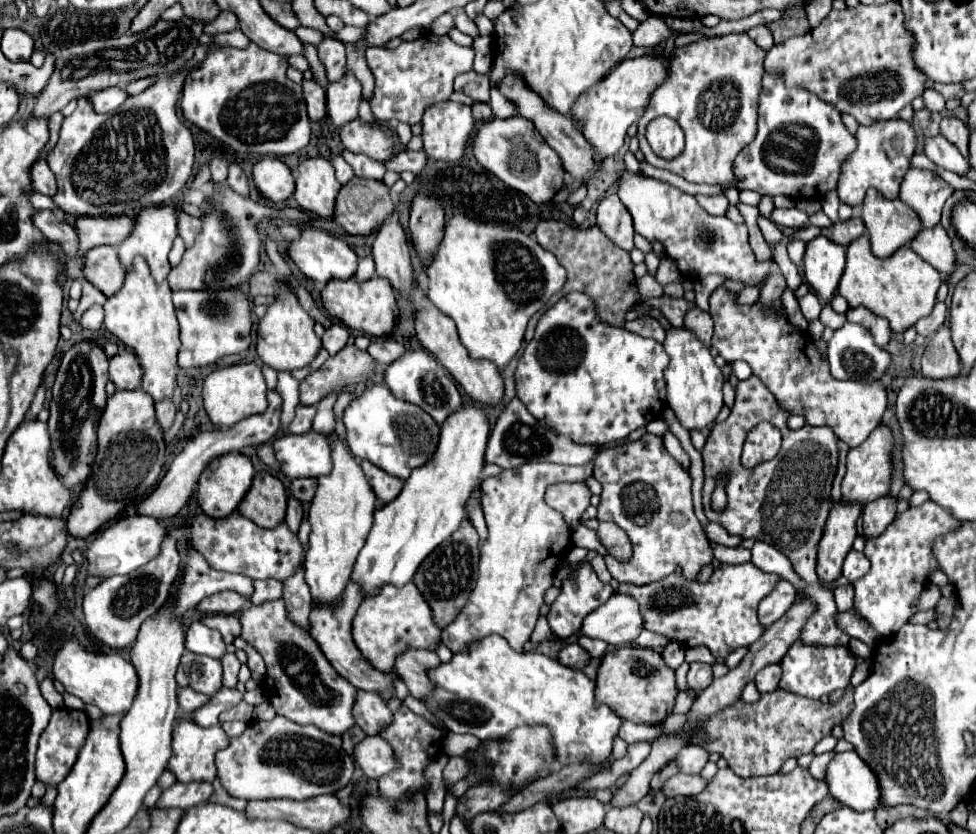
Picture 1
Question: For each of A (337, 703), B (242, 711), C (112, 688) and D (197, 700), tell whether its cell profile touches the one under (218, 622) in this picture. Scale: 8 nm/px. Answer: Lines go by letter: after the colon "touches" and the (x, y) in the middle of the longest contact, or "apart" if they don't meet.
A: touches (240, 624)
B: apart
C: apart
D: apart

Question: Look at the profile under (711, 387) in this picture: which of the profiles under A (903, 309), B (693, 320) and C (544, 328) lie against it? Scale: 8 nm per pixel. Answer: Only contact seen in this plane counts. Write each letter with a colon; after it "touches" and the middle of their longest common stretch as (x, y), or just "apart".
A: apart
B: touches (696, 337)
C: touches (664, 373)

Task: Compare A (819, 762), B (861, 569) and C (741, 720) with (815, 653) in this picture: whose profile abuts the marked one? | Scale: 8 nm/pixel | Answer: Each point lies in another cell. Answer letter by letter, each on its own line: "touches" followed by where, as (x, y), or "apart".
A: apart
B: apart
C: touches (797, 693)

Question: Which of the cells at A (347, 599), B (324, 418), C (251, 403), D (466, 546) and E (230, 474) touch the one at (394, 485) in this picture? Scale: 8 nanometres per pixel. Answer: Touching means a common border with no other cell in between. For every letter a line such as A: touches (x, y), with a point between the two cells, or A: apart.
A: apart
B: apart
C: apart
D: apart
E: apart

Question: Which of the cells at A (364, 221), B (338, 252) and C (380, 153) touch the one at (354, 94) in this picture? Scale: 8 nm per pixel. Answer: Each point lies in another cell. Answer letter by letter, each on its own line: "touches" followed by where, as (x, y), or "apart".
A: apart
B: apart
C: touches (348, 122)

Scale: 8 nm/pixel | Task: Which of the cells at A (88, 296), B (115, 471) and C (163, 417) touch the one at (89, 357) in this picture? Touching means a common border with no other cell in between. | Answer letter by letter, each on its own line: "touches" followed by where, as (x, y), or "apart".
A: apart
B: touches (96, 441)
C: apart

